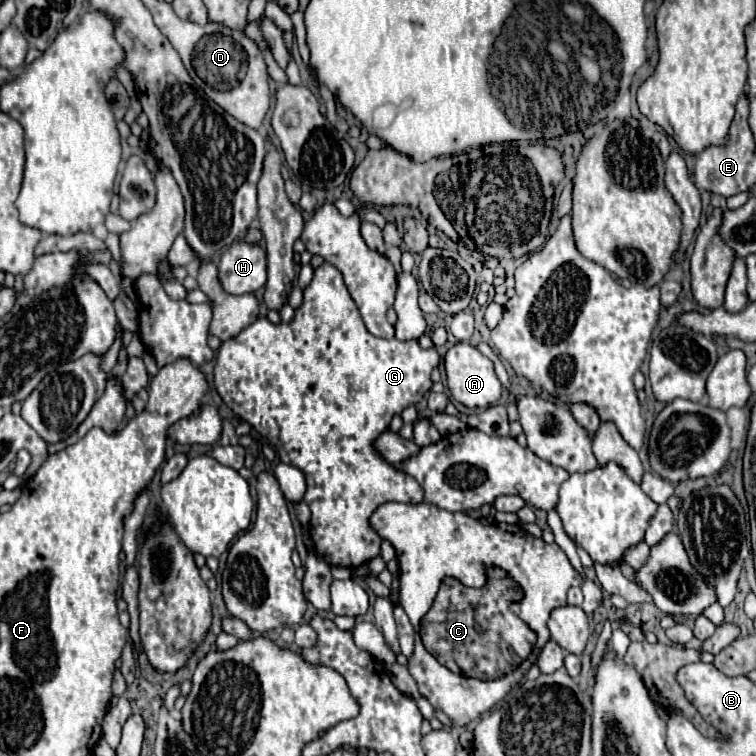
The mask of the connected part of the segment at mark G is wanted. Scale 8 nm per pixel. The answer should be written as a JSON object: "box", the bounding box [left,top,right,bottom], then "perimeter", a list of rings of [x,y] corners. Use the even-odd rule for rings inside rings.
{"box":[214,263,440,569],"perimeter":[[[324,263],[320,265],[316,271],[314,271],[314,277],[310,281],[310,285],[304,289],[304,301],[302,305],[298,307],[296,319],[292,319],[290,323],[270,323],[266,317],[258,317],[252,325],[248,325],[246,329],[240,331],[240,335],[224,341],[218,349],[218,357],[216,357],[216,365],[214,365],[214,387],[218,391],[218,395],[224,399],[224,403],[238,415],[242,417],[244,421],[248,421],[260,435],[264,435],[276,449],[280,461],[284,463],[290,463],[294,467],[298,467],[304,477],[306,477],[306,495],[304,495],[304,501],[310,505],[310,511],[312,511],[312,519],[310,519],[310,537],[314,541],[314,553],[318,555],[318,559],[322,559],[324,563],[328,565],[340,565],[340,567],[348,567],[348,569],[354,569],[354,567],[360,567],[364,563],[368,563],[372,557],[380,555],[380,535],[376,535],[374,527],[370,525],[370,515],[382,505],[382,503],[388,503],[388,501],[400,501],[400,503],[422,503],[424,501],[424,491],[422,487],[410,477],[406,475],[404,471],[400,471],[398,467],[390,465],[384,457],[380,457],[380,453],[376,451],[374,447],[374,441],[384,433],[388,431],[390,427],[390,421],[394,415],[400,415],[406,407],[410,405],[416,405],[430,389],[432,389],[432,379],[430,379],[430,373],[432,369],[440,363],[440,355],[436,353],[436,349],[422,349],[418,341],[398,341],[398,339],[380,339],[380,337],[374,337],[372,333],[368,333],[368,329],[364,327],[364,321],[360,317],[360,311],[354,303],[354,299],[350,297],[346,285],[344,285],[344,279],[342,279],[342,273],[330,265],[330,263]]]}

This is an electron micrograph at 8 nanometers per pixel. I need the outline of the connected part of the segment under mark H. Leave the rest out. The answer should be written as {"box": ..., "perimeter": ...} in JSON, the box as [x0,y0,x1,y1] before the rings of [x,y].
{"box":[218,241,267,295],"perimeter":[[[234,241],[220,257],[218,271],[224,291],[232,295],[254,293],[267,280],[266,251],[258,243]]]}

